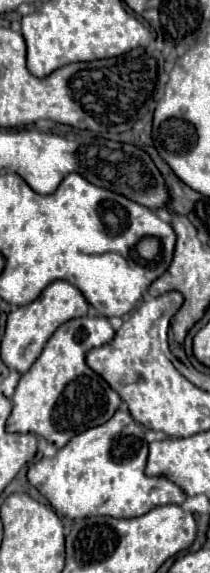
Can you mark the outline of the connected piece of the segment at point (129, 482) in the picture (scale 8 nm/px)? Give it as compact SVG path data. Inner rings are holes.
M120 407L104 425L86 429L74 435L58 453L50 459L40 459L28 467L28 481L50 501L58 515L76 519L76 517L92 517L92 515L110 515L110 517L140 517L154 507L160 505L182 505L186 501L186 493L172 483L170 479L146 477L146 457L148 445L144 441L144 429L132 419L126 407Z

